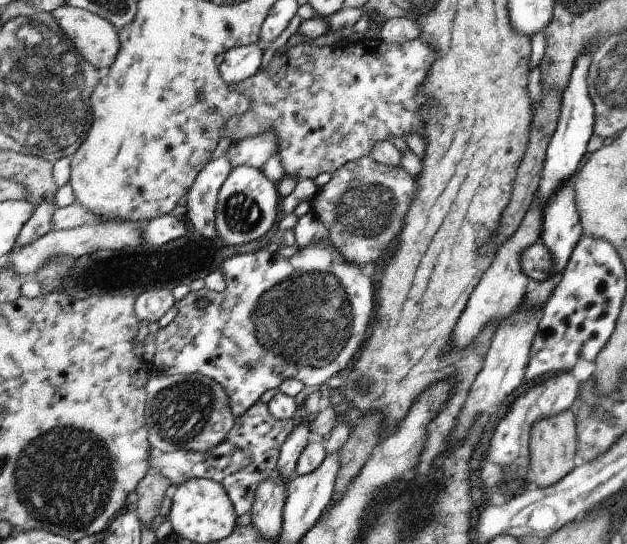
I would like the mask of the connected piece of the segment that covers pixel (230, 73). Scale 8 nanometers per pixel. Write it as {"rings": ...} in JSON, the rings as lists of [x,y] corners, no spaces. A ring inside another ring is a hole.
{"rings":[[[258,44],[231,48],[225,53],[225,60],[218,67],[218,72],[229,87],[239,85],[256,74],[262,55]]]}

